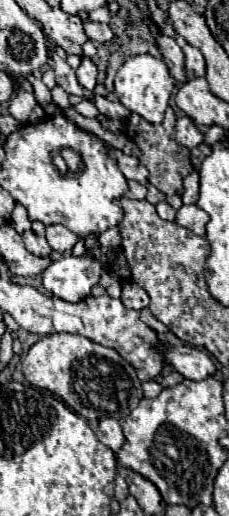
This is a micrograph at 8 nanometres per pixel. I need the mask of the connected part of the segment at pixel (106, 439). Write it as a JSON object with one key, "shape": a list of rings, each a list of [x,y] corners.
{"shape":[[[105,417],[105,419],[99,421],[99,425],[95,429],[95,435],[103,445],[111,447],[115,453],[117,453],[117,449],[121,449],[123,441],[125,441],[125,437],[121,433],[121,427],[119,427],[119,421],[111,419],[111,417]]]}

